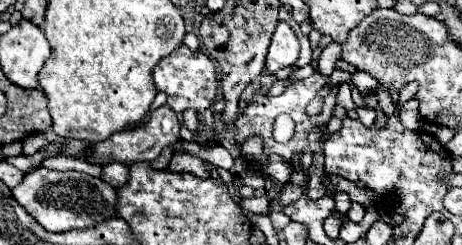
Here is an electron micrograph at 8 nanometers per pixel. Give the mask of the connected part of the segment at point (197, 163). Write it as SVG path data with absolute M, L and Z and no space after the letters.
M183 152L173 154L167 170L169 172L191 172L191 174L195 172L199 178L209 178L209 174L203 166L203 160L197 156L191 156L191 154L183 154Z

